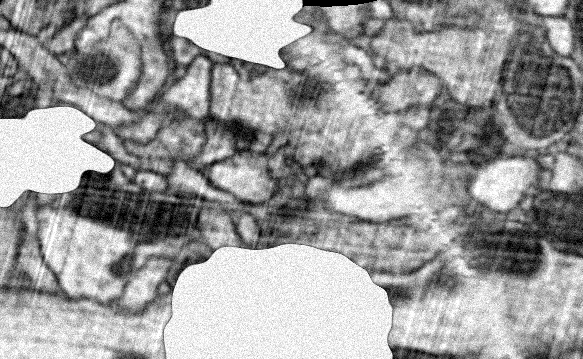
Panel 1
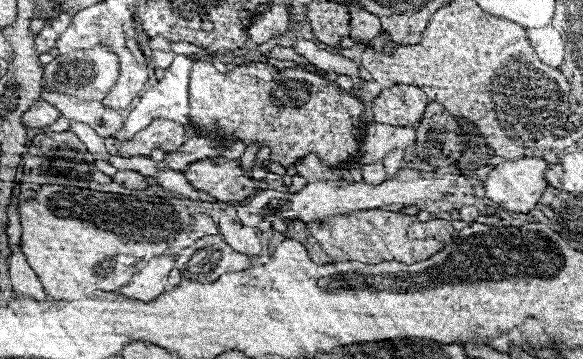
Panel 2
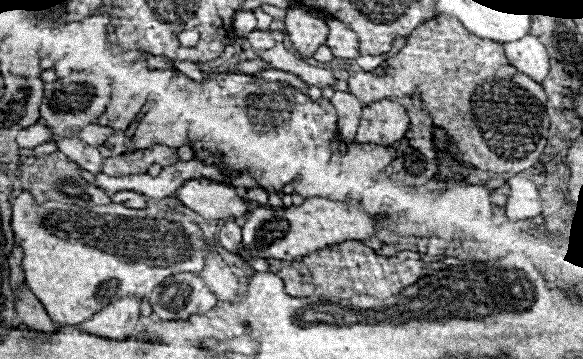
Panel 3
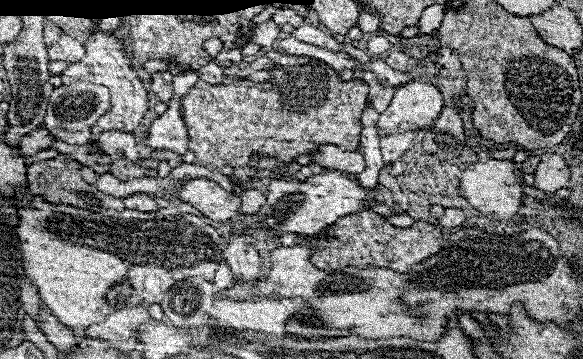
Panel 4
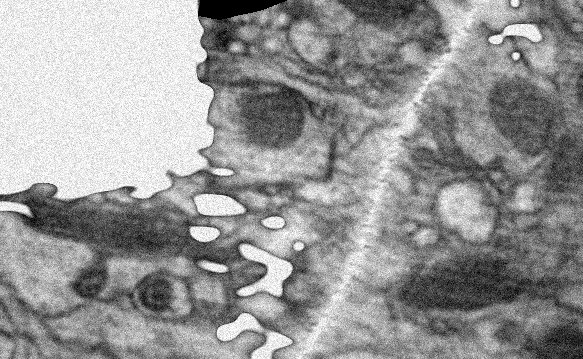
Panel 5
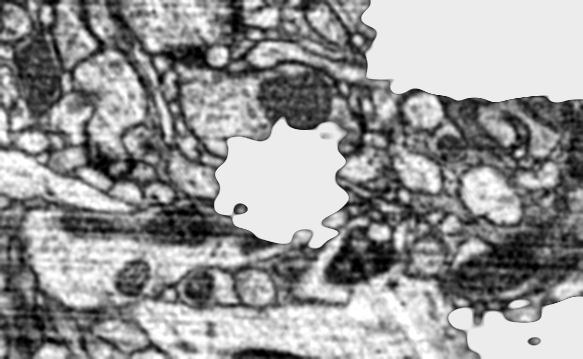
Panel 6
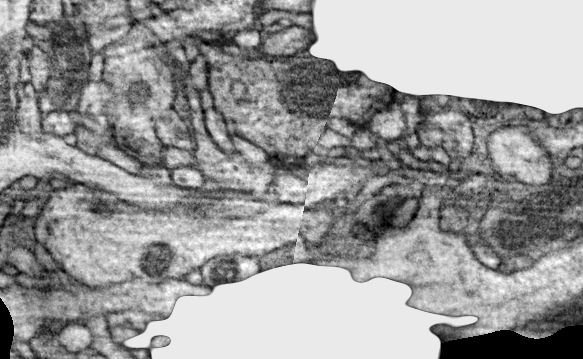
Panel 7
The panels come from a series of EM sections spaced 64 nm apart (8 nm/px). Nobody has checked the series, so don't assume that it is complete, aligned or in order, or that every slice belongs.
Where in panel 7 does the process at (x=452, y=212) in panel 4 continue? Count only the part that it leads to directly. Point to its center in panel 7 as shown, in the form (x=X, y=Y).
(x=475, y=185)

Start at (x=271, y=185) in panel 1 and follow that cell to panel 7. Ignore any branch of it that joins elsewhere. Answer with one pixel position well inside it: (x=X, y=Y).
(x=231, y=171)

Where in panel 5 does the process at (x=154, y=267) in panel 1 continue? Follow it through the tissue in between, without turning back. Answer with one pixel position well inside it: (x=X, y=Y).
(x=78, y=328)

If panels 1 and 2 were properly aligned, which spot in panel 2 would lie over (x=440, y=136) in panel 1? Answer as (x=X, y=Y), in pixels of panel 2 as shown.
(x=429, y=148)

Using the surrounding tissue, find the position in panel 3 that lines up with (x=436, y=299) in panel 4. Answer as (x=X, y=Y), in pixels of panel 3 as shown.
(x=417, y=331)

